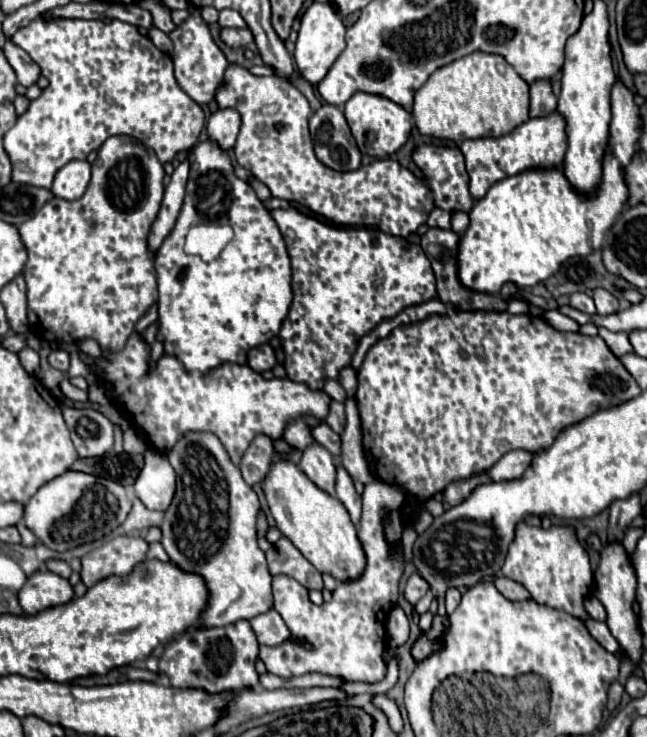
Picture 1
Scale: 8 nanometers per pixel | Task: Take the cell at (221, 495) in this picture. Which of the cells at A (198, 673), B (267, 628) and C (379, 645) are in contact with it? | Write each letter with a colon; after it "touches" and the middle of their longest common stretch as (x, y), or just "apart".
A: touches (226, 624)
B: touches (260, 614)
C: touches (272, 593)

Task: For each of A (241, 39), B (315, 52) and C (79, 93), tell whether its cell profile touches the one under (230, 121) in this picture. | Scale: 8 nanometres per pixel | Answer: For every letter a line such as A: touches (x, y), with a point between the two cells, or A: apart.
A: apart
B: apart
C: touches (205, 123)

